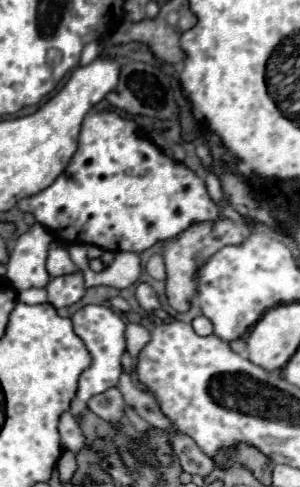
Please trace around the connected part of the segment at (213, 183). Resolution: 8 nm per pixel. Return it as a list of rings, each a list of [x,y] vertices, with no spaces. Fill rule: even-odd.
[[[208,171],[208,175],[206,175],[206,187],[208,187],[208,193],[210,193],[210,197],[218,203],[218,205],[222,205],[222,183],[220,183],[220,177],[214,173],[214,171]]]

